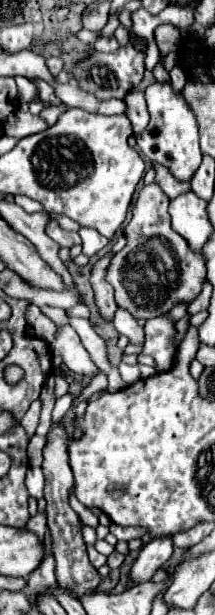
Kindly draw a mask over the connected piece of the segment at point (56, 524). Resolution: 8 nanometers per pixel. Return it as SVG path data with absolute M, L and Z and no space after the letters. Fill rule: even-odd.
M56 423L50 433L46 435L46 445L44 445L44 461L42 461L42 471L46 477L44 485L44 499L48 501L46 513L48 513L48 527L52 533L52 545L54 545L54 559L56 559L56 577L60 587L70 587L74 595L82 595L82 591L94 591L100 585L100 575L88 561L86 553L86 543L82 539L82 523L74 509L68 503L68 491L74 483L72 479L72 469L68 465L68 443L70 435L62 423Z

